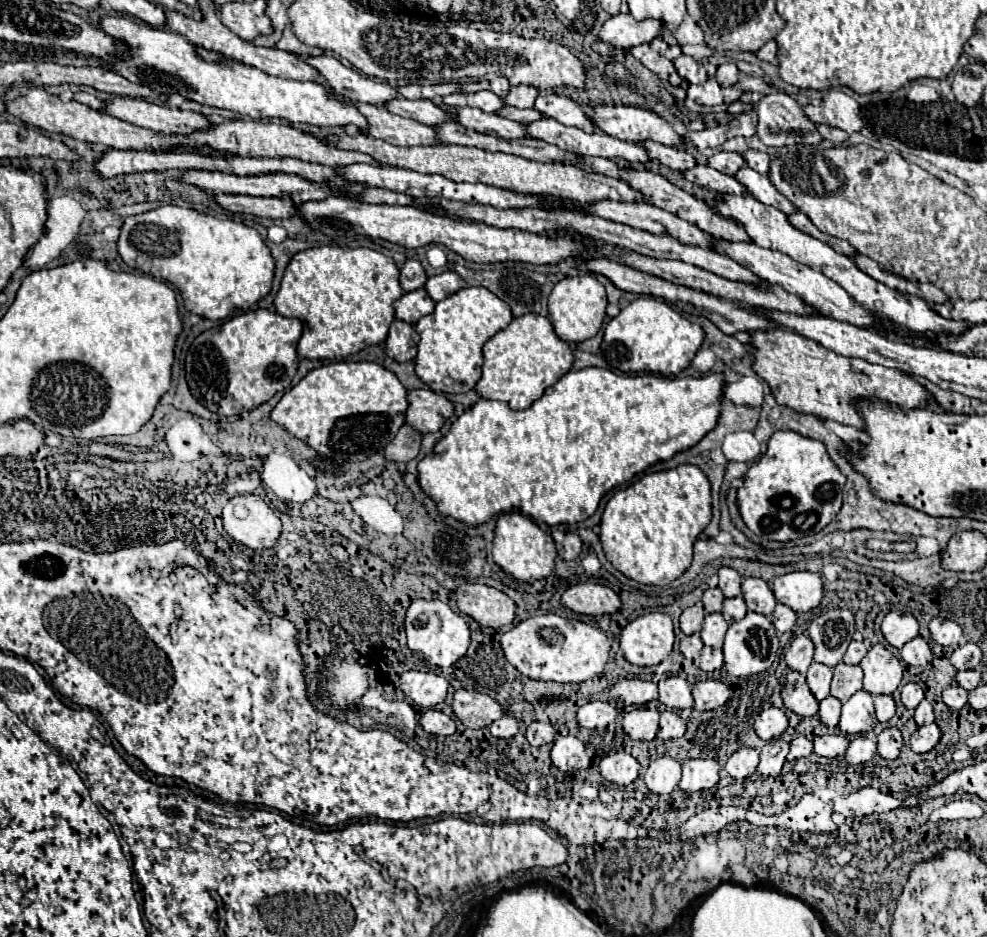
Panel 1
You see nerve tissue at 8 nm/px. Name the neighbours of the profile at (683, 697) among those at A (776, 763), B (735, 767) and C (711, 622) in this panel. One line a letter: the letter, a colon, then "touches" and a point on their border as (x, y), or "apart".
A: apart
B: apart
C: apart

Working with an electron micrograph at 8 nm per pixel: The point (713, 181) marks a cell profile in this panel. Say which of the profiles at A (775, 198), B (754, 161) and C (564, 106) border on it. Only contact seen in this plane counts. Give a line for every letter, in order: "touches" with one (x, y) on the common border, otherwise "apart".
A: touches (740, 183)
B: apart
C: apart

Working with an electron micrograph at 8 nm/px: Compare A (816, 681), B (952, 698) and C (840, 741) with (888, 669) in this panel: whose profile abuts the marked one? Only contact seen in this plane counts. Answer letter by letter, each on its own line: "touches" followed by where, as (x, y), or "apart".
A: apart
B: apart
C: apart

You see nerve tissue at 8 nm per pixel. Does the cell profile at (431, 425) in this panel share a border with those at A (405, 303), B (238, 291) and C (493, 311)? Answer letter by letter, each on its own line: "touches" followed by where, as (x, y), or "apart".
A: apart
B: apart
C: touches (435, 391)

